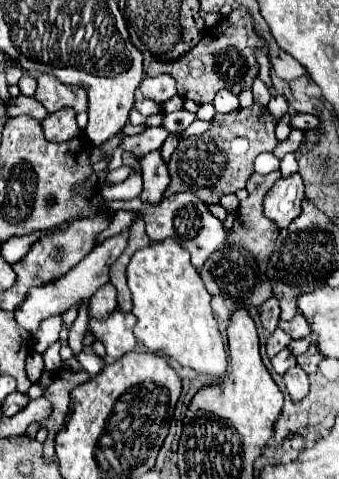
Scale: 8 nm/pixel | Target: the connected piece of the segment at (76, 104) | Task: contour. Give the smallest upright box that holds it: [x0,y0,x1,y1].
[35,74,87,112]

